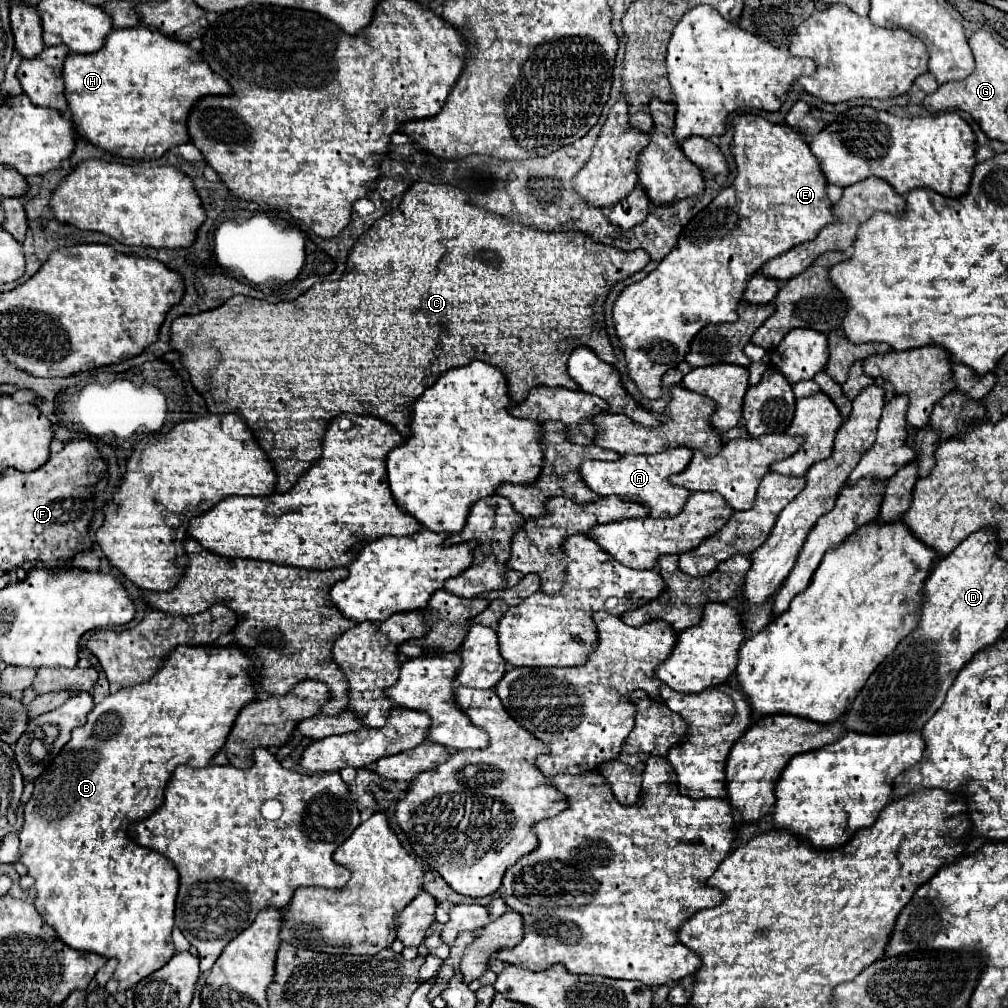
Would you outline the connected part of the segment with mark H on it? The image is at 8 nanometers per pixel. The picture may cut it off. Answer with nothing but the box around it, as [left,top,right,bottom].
[62,26,230,160]

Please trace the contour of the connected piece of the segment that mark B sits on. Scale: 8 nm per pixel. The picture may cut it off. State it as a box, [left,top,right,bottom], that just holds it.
[20,646,256,992]

